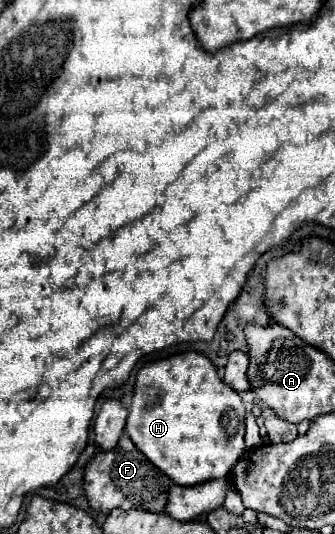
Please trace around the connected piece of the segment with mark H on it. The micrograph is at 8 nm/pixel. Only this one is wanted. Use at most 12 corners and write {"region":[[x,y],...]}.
{"region":[[210,358],[140,368],[126,432],[180,486],[246,452]]}

